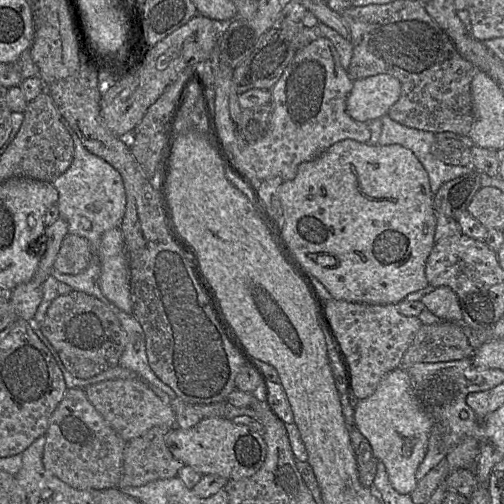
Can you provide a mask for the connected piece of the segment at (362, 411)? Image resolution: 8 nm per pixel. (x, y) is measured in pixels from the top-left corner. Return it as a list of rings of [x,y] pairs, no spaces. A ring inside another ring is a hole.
[[[399,367],[387,373],[376,391],[355,403],[354,420],[359,432],[368,440],[374,456],[386,467],[393,488],[411,494],[418,485],[416,473],[428,447],[431,422],[417,398],[408,372]]]

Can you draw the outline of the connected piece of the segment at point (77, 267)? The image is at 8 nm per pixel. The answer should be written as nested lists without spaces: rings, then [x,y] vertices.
[[[69,233],[62,242],[54,270],[62,274],[80,274],[89,266],[91,257],[90,242],[84,237]]]

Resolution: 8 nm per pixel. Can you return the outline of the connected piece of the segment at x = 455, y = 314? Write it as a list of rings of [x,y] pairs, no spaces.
[[[440,286],[428,293],[420,301],[425,308],[441,321],[461,323],[462,312],[456,293],[447,286]]]

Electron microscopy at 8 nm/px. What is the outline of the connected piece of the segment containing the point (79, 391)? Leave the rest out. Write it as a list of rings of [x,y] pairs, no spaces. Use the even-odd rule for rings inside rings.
[[[85,388],[67,389],[49,419],[43,465],[65,484],[78,490],[101,491],[118,487],[127,445],[87,398]]]

